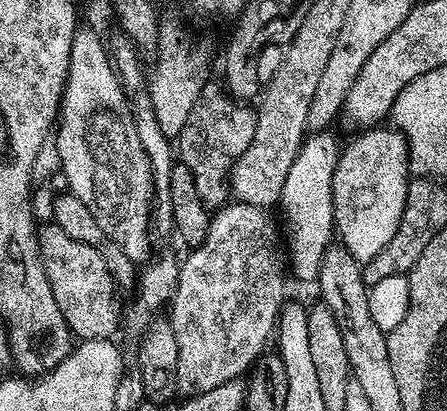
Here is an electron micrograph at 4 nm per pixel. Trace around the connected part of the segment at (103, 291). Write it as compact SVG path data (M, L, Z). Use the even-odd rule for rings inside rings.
M52 221L42 222L38 226L37 244L43 273L47 273L59 313L63 313L74 336L78 340L116 336L117 326L121 323L121 303L117 300L119 288L113 282L103 257L91 249L91 245L83 245L83 241L63 233L63 229L59 229L59 225Z

